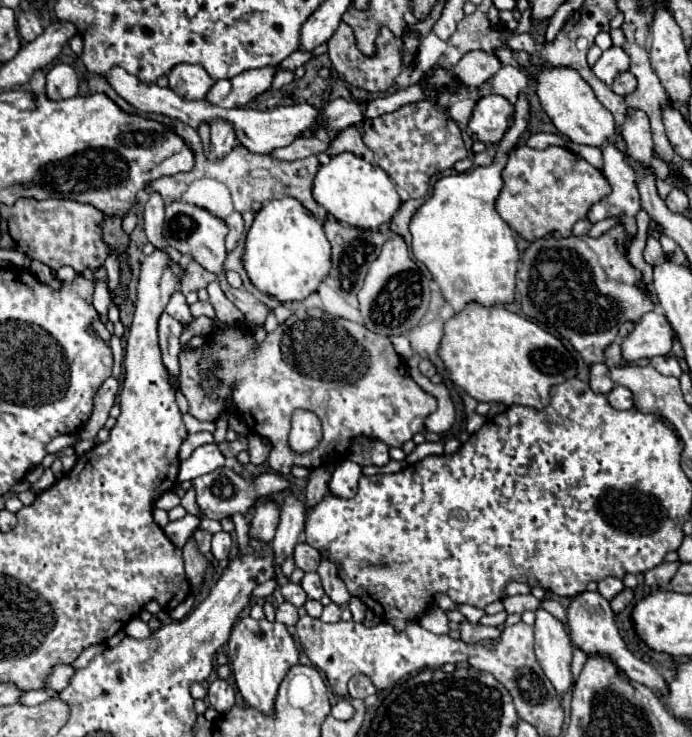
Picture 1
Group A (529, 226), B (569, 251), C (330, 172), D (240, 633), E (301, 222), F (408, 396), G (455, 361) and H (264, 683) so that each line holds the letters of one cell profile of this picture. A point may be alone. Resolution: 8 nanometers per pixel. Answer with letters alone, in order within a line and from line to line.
A
B
C
D H
E
F
G

